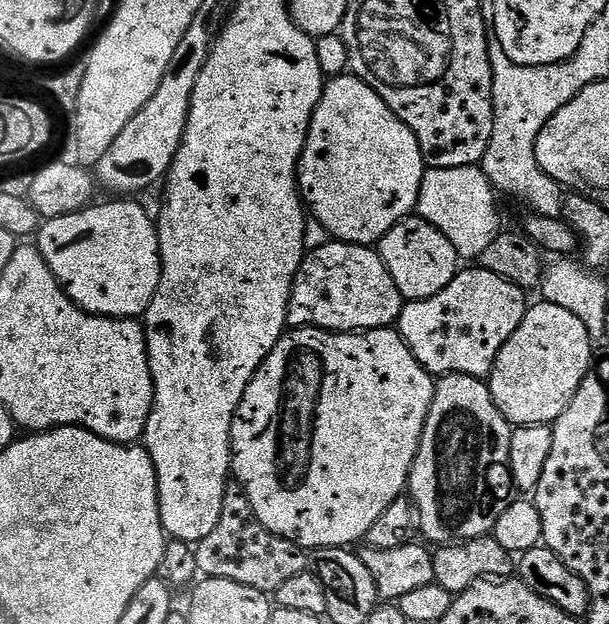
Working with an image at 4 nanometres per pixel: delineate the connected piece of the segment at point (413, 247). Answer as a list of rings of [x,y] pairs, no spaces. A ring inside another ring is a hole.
[[[410,216],[395,224],[395,228],[381,238],[379,253],[405,302],[427,300],[443,292],[443,288],[447,288],[447,284],[451,284],[459,272],[459,259],[451,240],[447,240],[439,228],[427,224],[427,220],[419,216]]]

